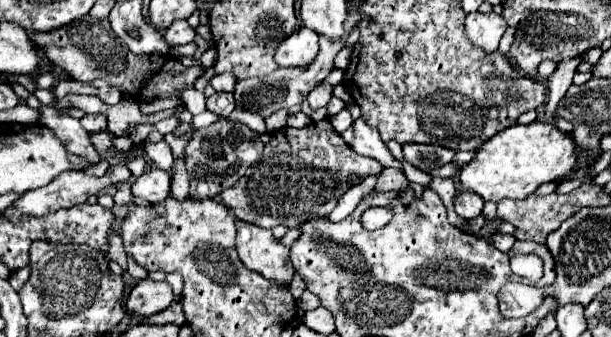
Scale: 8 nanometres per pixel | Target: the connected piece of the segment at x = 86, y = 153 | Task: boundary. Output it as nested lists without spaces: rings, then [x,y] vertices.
[[[42,106],[40,114],[42,114],[42,122],[50,126],[50,130],[54,130],[54,134],[62,140],[62,144],[70,154],[76,154],[90,164],[98,164],[102,160],[90,142],[90,134],[80,126],[76,118],[62,116],[58,110],[48,106]]]

